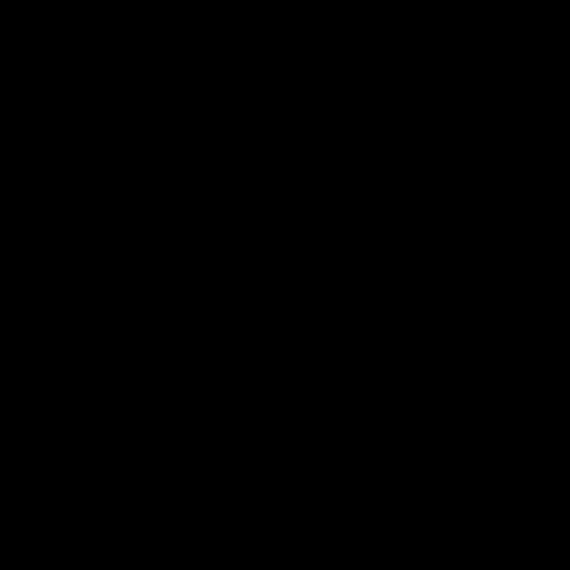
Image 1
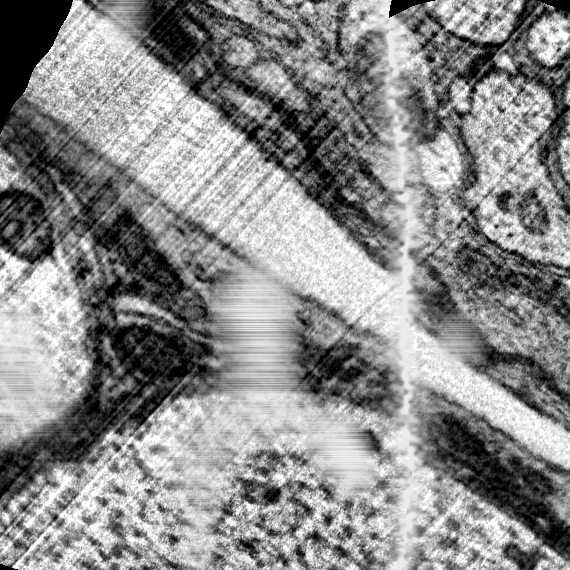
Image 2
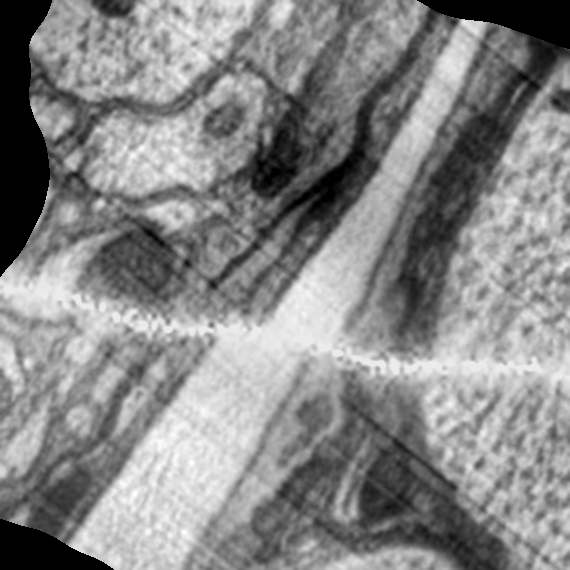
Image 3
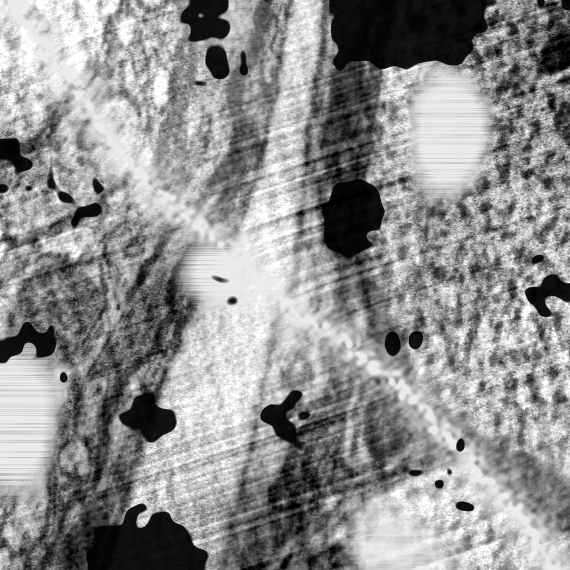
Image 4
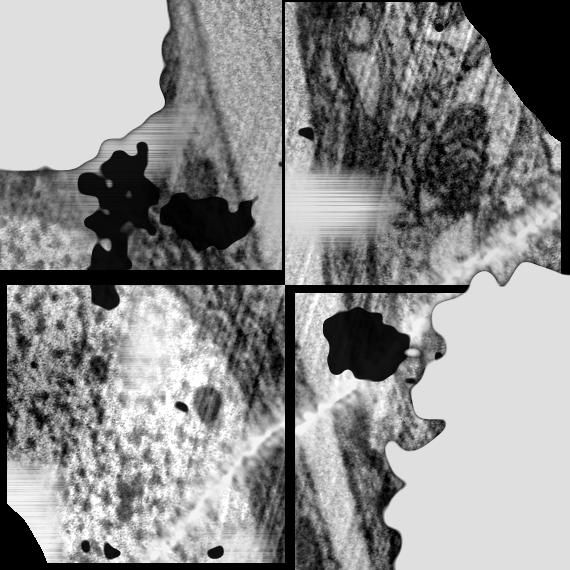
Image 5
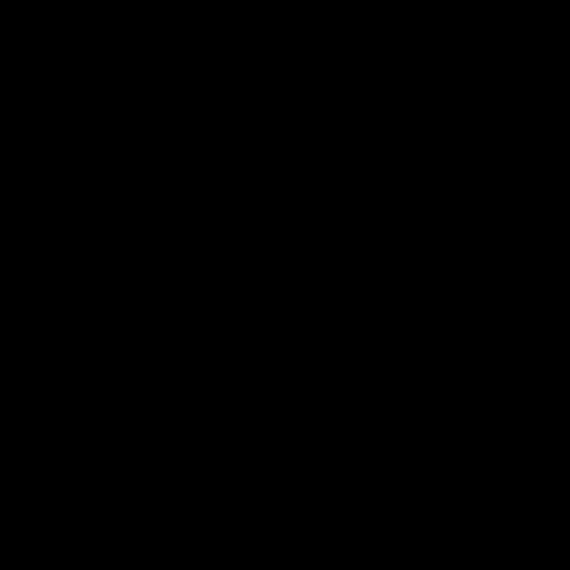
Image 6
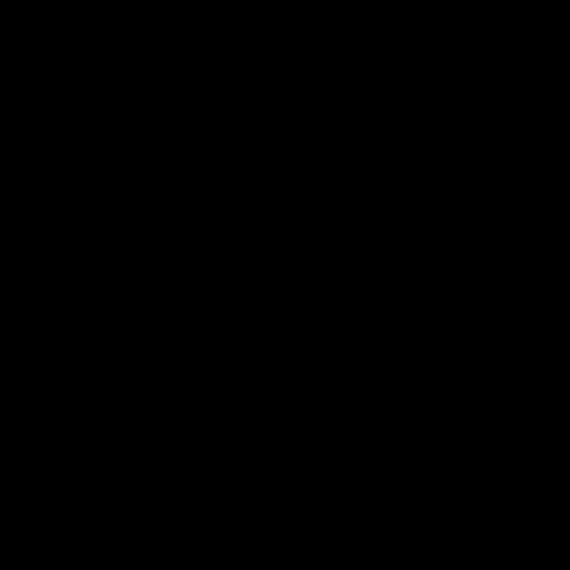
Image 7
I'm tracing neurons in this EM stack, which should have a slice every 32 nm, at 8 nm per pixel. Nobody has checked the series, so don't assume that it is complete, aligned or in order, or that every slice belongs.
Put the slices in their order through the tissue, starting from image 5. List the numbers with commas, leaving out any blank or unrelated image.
5, 2, 3, 4

